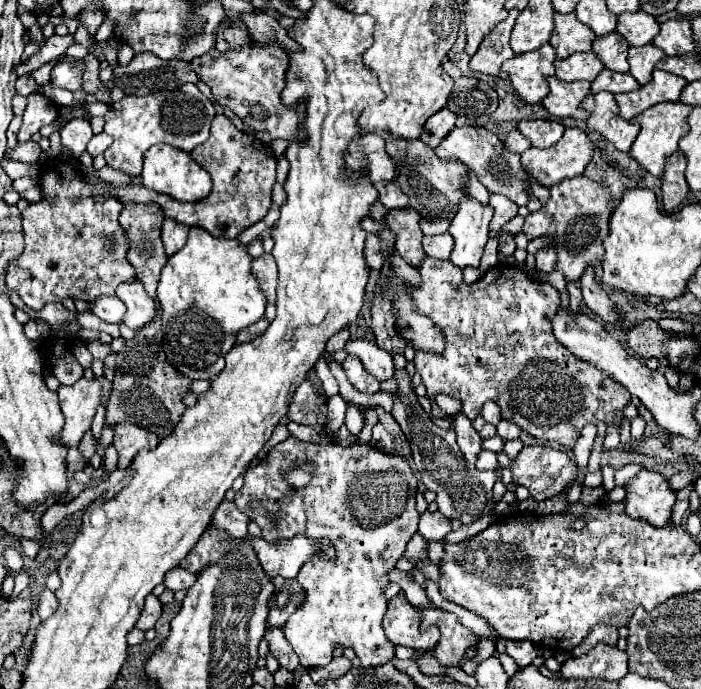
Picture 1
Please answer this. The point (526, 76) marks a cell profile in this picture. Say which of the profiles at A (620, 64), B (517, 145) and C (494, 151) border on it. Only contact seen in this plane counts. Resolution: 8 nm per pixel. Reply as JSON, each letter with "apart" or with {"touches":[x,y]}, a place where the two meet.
{"A":"apart","B":"apart","C":"apart"}

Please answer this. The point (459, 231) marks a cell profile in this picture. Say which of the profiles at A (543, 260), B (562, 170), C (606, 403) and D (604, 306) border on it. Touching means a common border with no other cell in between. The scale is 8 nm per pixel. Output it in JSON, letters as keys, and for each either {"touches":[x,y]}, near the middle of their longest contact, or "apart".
{"A":"apart","B":"apart","C":{"touches":[454,264]},"D":"apart"}

